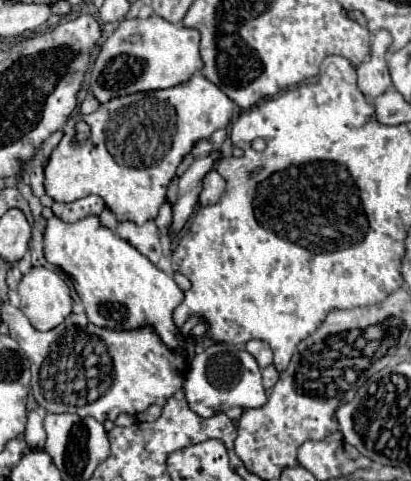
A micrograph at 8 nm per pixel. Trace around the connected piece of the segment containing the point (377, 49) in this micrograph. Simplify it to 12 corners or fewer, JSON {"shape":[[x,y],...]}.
{"shape":[[390,32],[374,34],[370,58],[356,70],[358,90],[370,100],[392,86],[386,50]]}

